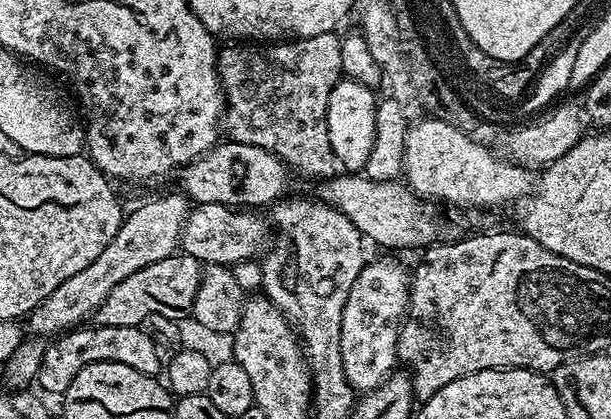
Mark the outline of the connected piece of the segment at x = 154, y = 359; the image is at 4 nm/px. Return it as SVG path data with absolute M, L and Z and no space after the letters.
M83 324L78 328L71 328L58 335L54 340L47 342L47 351L41 360L37 379L37 386L40 386L38 389L44 395L62 396L66 394L69 384L73 384L73 380L77 380L77 372L81 372L81 368L89 368L89 364L98 362L129 364L129 368L137 368L137 372L152 376L158 375L165 366L165 358L159 355L159 346L147 328Z

